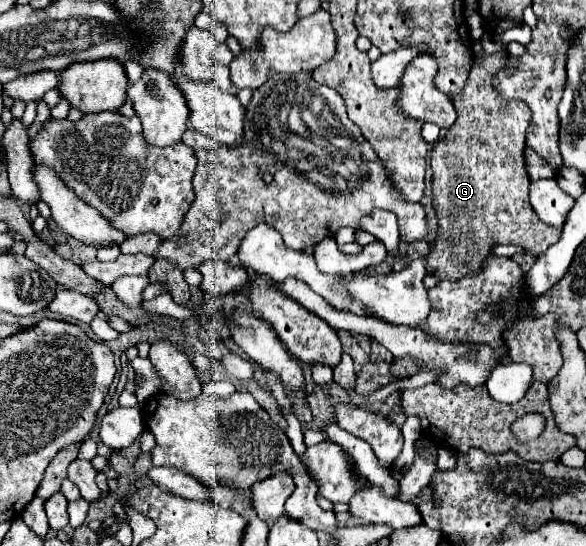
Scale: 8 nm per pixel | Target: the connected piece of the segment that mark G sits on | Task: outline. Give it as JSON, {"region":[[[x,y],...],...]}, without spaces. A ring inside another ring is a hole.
{"region":[[[513,41],[507,51],[483,57],[473,65],[463,99],[453,103],[457,121],[431,151],[433,205],[439,217],[439,235],[435,249],[427,255],[427,289],[443,279],[455,281],[475,273],[497,243],[515,243],[539,257],[559,241],[561,231],[543,223],[529,203],[529,175],[523,151],[531,109],[519,99],[505,99],[493,85],[495,73],[507,63],[507,53],[525,55],[525,45]]]}

